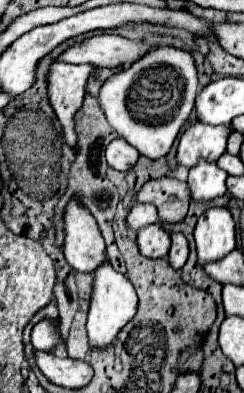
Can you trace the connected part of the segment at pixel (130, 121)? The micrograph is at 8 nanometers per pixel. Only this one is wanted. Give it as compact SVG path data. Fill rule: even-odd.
M153 46L129 66L117 68L99 90L99 106L119 138L127 140L139 154L155 160L165 156L181 126L189 120L199 88L195 58L189 50L175 46Z

